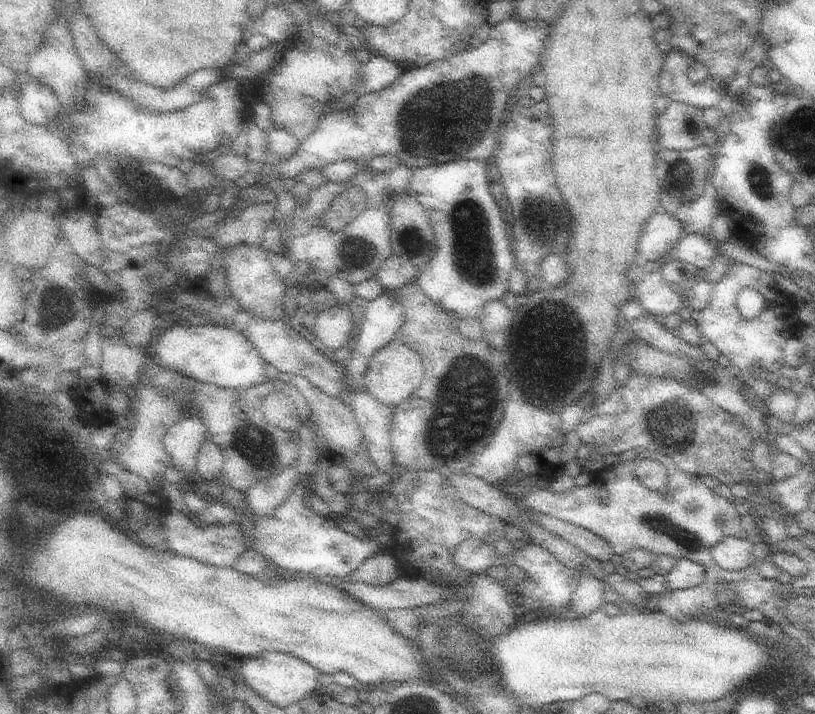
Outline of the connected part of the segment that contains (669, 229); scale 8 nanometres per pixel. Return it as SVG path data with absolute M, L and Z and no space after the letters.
M658 210L644 226L639 243L641 262L657 261L673 250L686 236L681 223L668 212Z

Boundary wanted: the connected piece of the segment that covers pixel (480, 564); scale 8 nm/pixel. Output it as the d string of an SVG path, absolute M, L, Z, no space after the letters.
M470 538L458 545L454 552L454 562L463 570L478 575L497 564L497 556L496 546Z

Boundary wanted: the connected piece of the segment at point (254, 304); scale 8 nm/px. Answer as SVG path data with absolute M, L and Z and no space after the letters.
M238 244L232 248L225 248L227 255L224 258L226 280L232 291L232 296L238 300L242 311L250 314L252 318L262 320L286 319L285 292L287 290L284 279L268 259L267 252L262 247L252 248L248 244Z

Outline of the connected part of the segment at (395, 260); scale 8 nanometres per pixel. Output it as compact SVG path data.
M392 254L378 269L376 277L386 290L399 290L404 288L409 282L417 280L418 269L408 258Z

